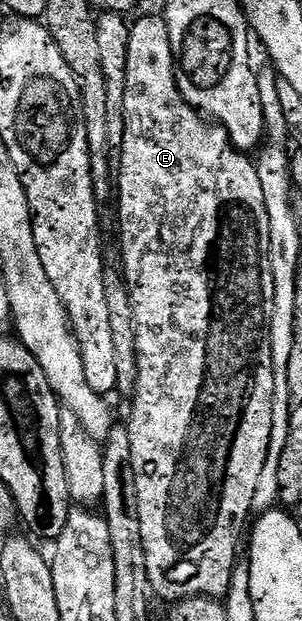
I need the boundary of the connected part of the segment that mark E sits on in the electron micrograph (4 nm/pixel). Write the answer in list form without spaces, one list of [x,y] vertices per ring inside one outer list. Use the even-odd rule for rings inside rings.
[[[162,16],[156,18],[139,18],[130,23],[131,35],[129,36],[129,64],[127,65],[127,83],[125,84],[125,136],[123,146],[117,151],[117,202],[119,198],[119,218],[127,225],[127,270],[125,281],[131,292],[131,303],[135,308],[135,323],[137,324],[137,344],[139,352],[139,372],[137,374],[137,388],[133,395],[135,403],[131,406],[131,422],[126,425],[133,440],[133,472],[137,480],[137,504],[141,512],[141,540],[145,544],[145,560],[149,564],[149,580],[152,591],[163,598],[168,598],[168,603],[174,604],[181,598],[192,598],[198,594],[206,594],[208,598],[226,599],[230,592],[231,578],[239,557],[239,541],[244,541],[245,531],[249,526],[249,519],[255,510],[255,497],[261,489],[265,477],[263,469],[267,466],[267,453],[271,450],[271,433],[275,430],[275,361],[271,351],[271,317],[275,311],[275,277],[271,267],[271,241],[269,240],[269,212],[265,208],[265,191],[261,188],[261,176],[257,176],[255,162],[244,151],[231,142],[231,136],[226,127],[214,120],[208,120],[194,106],[190,106],[179,90],[179,82],[175,79],[175,53],[169,40],[167,20]]]

